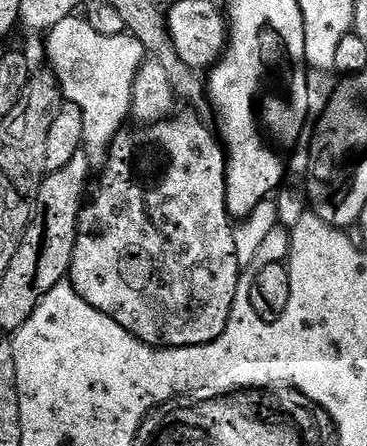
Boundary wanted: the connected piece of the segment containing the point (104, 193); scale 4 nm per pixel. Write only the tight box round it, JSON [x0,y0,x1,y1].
[68,115,243,347]

